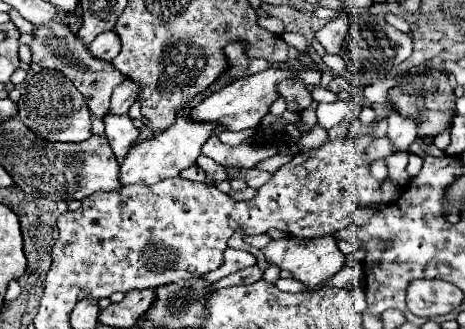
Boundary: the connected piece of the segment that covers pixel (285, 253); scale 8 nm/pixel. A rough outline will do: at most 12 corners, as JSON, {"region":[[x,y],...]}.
{"region":[[331,235],[273,239],[263,255],[309,289],[333,277],[345,255]]}

